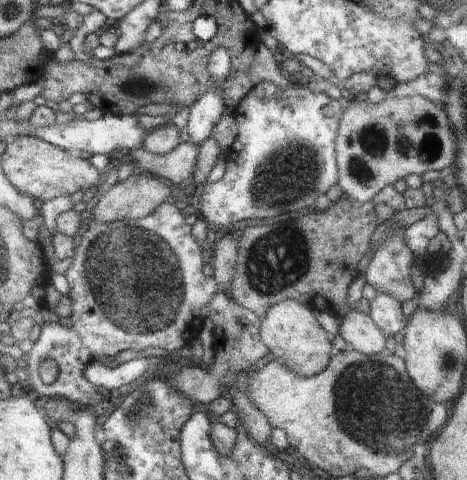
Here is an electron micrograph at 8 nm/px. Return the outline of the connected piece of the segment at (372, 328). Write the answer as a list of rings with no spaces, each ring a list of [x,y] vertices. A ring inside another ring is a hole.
[[[353,309],[339,319],[338,332],[345,339],[348,348],[353,348],[365,355],[374,355],[389,350],[390,345],[383,331],[373,322],[370,315]]]

